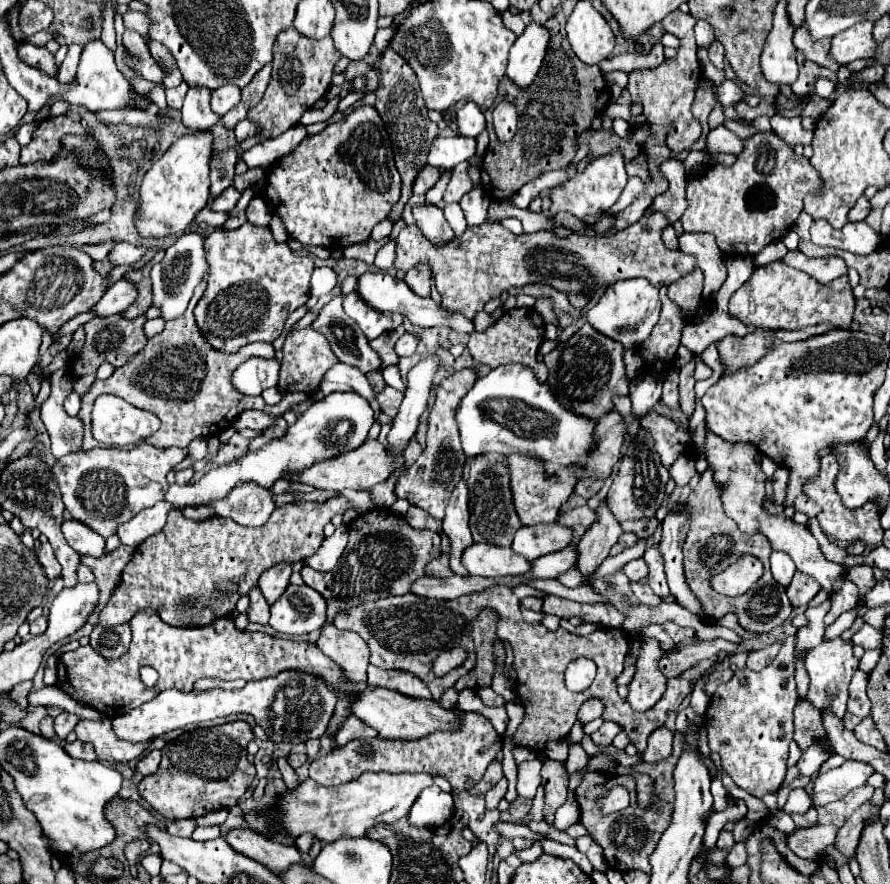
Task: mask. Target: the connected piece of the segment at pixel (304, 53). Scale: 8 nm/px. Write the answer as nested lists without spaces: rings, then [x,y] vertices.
[[[290,26],[290,30],[282,30],[278,34],[278,42],[274,42],[274,58],[272,58],[272,78],[268,82],[268,88],[262,96],[262,100],[248,112],[248,120],[258,122],[262,126],[262,132],[254,138],[244,140],[240,146],[244,150],[250,150],[254,144],[270,140],[286,132],[288,128],[296,126],[300,116],[312,108],[316,100],[324,96],[324,92],[330,86],[334,64],[340,60],[338,50],[332,46],[332,38],[312,40],[298,30]]]

